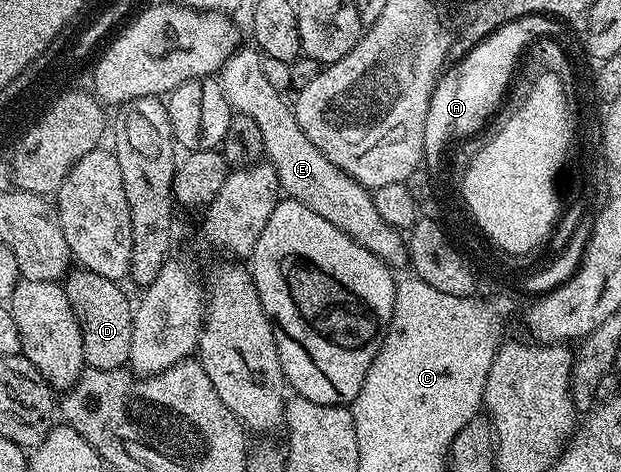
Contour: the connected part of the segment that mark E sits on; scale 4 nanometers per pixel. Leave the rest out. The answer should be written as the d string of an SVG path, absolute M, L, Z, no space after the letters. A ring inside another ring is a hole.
M242 45L228 58L219 71L219 81L234 111L243 116L251 116L251 120L255 120L259 132L263 132L264 157L269 165L275 168L278 187L284 193L286 190L289 193L286 195L292 201L307 204L307 208L311 208L311 212L319 212L319 216L323 216L323 220L331 220L331 224L335 224L335 228L339 228L344 234L351 236L359 244L363 244L363 248L367 248L375 256L379 256L390 264L404 263L407 258L406 239L399 232L395 232L392 225L387 224L387 220L383 220L383 216L379 216L379 211L375 209L373 203L372 193L347 176L338 166L331 164L331 160L327 160L327 156L323 156L323 152L319 152L319 148L315 148L315 144L311 144L311 140L307 140L303 128L299 128L297 117L293 115L292 105L288 101L285 103L286 95L280 90L271 88L271 84L263 77L262 55L252 45L249 46Z

